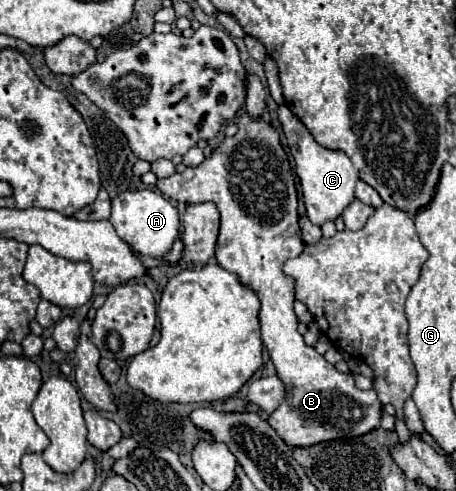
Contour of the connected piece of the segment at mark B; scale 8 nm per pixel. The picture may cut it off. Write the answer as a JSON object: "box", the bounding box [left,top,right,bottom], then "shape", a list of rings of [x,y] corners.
{"box":[158,114,382,448],"shape":[[[240,114],[238,120],[238,132],[232,138],[224,138],[224,142],[212,150],[212,154],[196,168],[186,168],[182,174],[172,174],[170,178],[158,180],[158,190],[184,204],[202,204],[202,202],[214,202],[222,216],[222,232],[218,236],[218,248],[216,248],[216,262],[226,268],[228,272],[238,274],[238,278],[252,286],[262,302],[260,308],[260,328],[262,328],[262,342],[268,348],[268,354],[276,366],[278,378],[284,382],[286,396],[284,402],[270,414],[266,420],[280,438],[292,446],[292,448],[304,448],[314,446],[318,442],[328,442],[336,438],[356,438],[362,436],[374,428],[380,426],[380,414],[382,404],[376,398],[374,390],[360,390],[354,384],[354,376],[342,374],[336,370],[334,364],[326,362],[322,354],[318,354],[314,348],[304,344],[302,334],[298,334],[298,318],[294,314],[294,284],[292,278],[288,278],[282,270],[284,262],[288,258],[296,258],[304,250],[304,242],[300,238],[300,224],[298,224],[298,192],[290,168],[290,160],[280,146],[280,134],[278,130],[258,118],[252,118],[250,114]]]}

